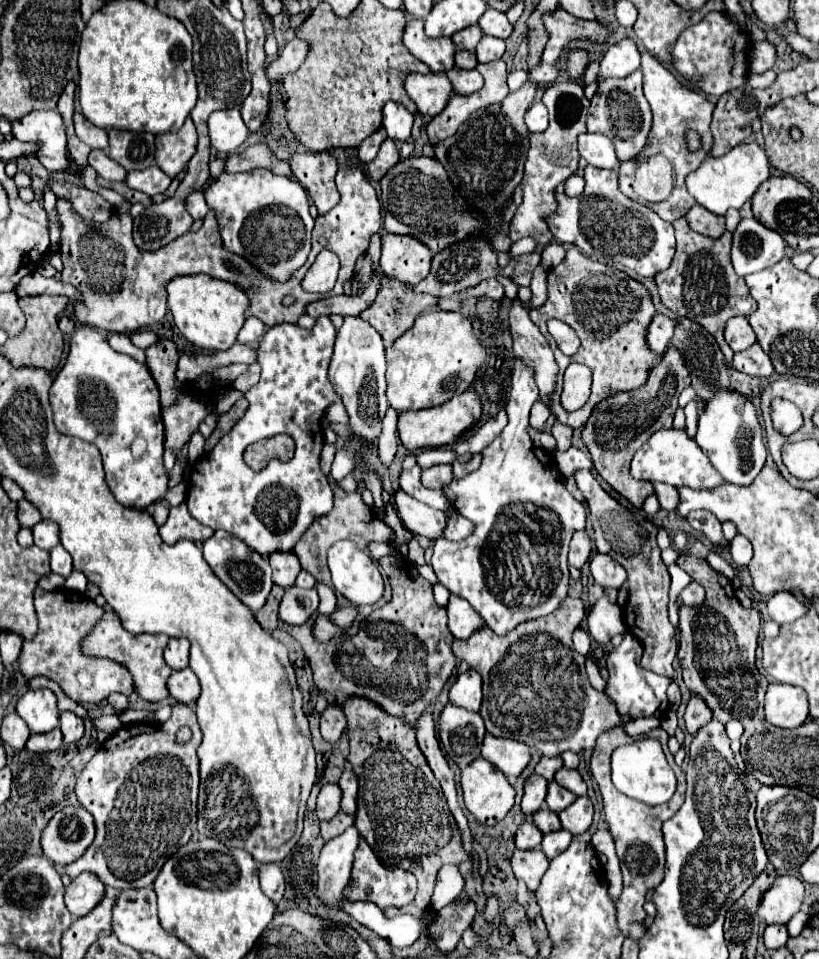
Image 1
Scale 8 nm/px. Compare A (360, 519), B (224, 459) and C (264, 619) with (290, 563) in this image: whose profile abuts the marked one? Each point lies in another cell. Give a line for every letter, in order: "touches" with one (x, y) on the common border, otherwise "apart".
A: touches (298, 558)
B: touches (278, 551)
C: touches (280, 586)

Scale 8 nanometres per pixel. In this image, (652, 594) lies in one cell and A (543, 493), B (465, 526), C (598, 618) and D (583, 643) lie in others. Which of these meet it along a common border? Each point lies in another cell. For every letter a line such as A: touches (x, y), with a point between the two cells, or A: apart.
A: touches (586, 511)
B: apart
C: touches (625, 620)
D: apart

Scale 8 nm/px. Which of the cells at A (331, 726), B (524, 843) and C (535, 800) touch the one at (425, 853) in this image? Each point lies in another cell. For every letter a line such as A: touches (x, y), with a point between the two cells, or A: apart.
A: touches (344, 716)
B: apart
C: apart

